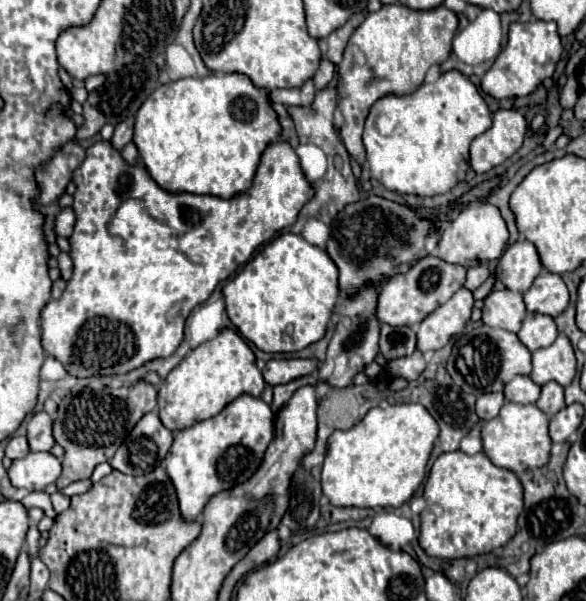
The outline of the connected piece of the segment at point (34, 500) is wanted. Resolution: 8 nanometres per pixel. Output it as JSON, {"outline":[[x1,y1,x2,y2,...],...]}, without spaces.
{"outline":[[30,492,30,494,24,496,20,502,22,502,26,508,34,508,34,506,38,506,38,508,44,510,46,516,56,518,56,512,54,512,54,508,52,508,50,496,48,496,46,492]]}

